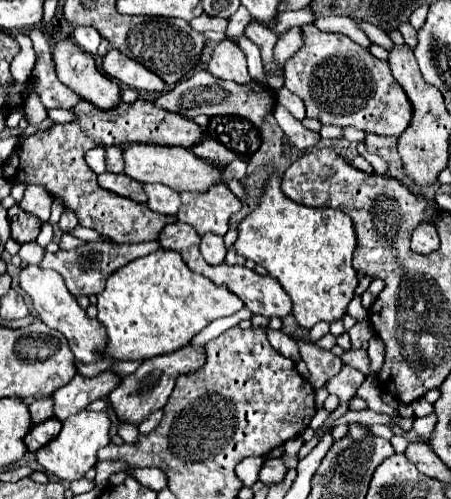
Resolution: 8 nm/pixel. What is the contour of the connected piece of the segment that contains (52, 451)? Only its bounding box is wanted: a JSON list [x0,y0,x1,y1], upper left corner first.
[35,411,111,481]

